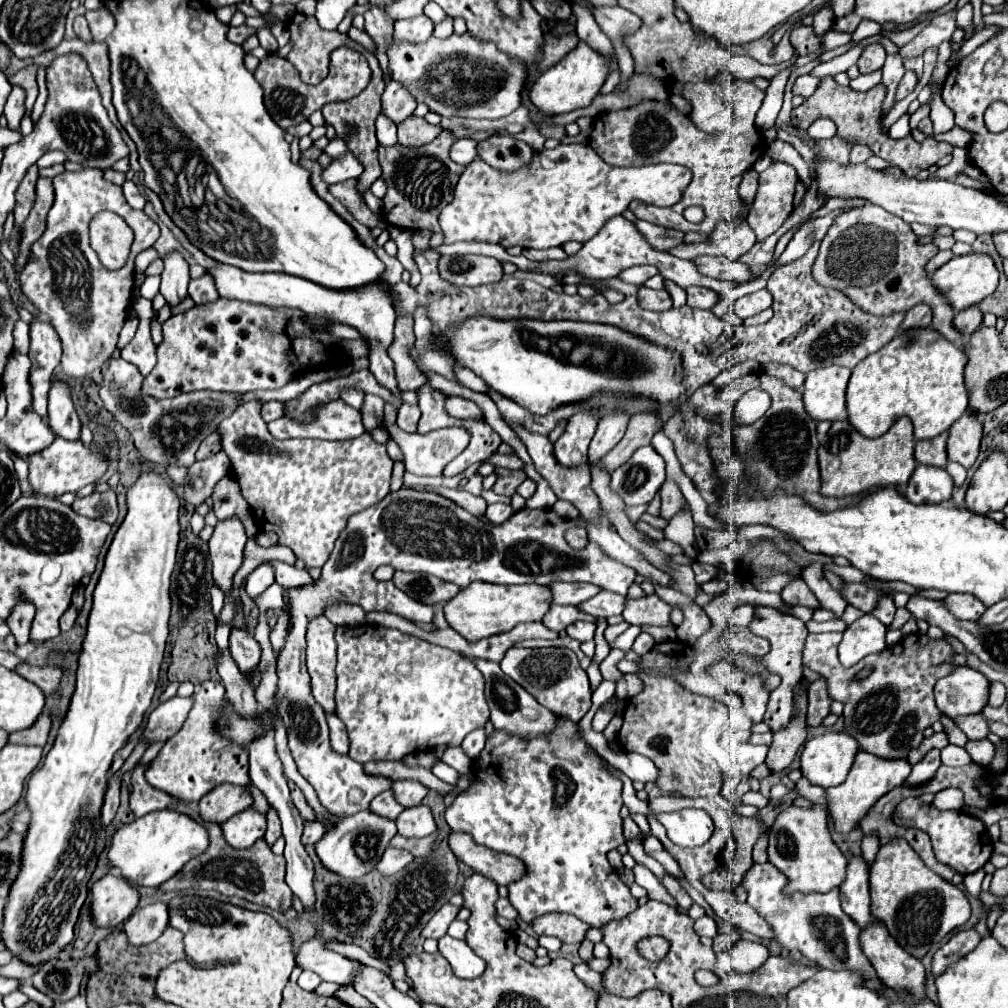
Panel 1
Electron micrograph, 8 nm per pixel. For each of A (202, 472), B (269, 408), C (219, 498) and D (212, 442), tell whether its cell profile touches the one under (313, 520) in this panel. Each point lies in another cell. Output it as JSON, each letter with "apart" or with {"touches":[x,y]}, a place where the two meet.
{"A":{"touches":[229,459]},"B":{"touches":[261,415]},"C":{"touches":[240,489]},"D":{"touches":[220,439]}}

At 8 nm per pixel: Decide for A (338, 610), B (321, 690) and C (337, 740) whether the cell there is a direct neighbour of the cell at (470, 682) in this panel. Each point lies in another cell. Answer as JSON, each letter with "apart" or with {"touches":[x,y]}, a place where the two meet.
{"A":{"touches":[351,625]},"B":{"touches":[335,667]},"C":{"touches":[345,728]}}

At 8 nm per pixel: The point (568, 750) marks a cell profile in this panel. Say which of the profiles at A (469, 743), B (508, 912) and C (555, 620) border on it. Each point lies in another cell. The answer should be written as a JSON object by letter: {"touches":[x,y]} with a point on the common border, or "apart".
{"A":{"touches":[481,751]},"B":{"touches":[513,906]},"C":"apart"}

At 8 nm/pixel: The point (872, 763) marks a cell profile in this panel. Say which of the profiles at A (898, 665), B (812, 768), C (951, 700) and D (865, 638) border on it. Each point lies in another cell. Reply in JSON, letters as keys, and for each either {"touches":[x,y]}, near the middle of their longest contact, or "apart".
{"A":{"touches":[881,757]},"B":{"touches":[847,773]},"C":"apart","D":"apart"}

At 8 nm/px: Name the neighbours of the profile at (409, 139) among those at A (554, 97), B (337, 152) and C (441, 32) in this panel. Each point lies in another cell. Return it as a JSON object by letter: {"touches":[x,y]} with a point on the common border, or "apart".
{"A":"apart","B":"apart","C":"apart"}

